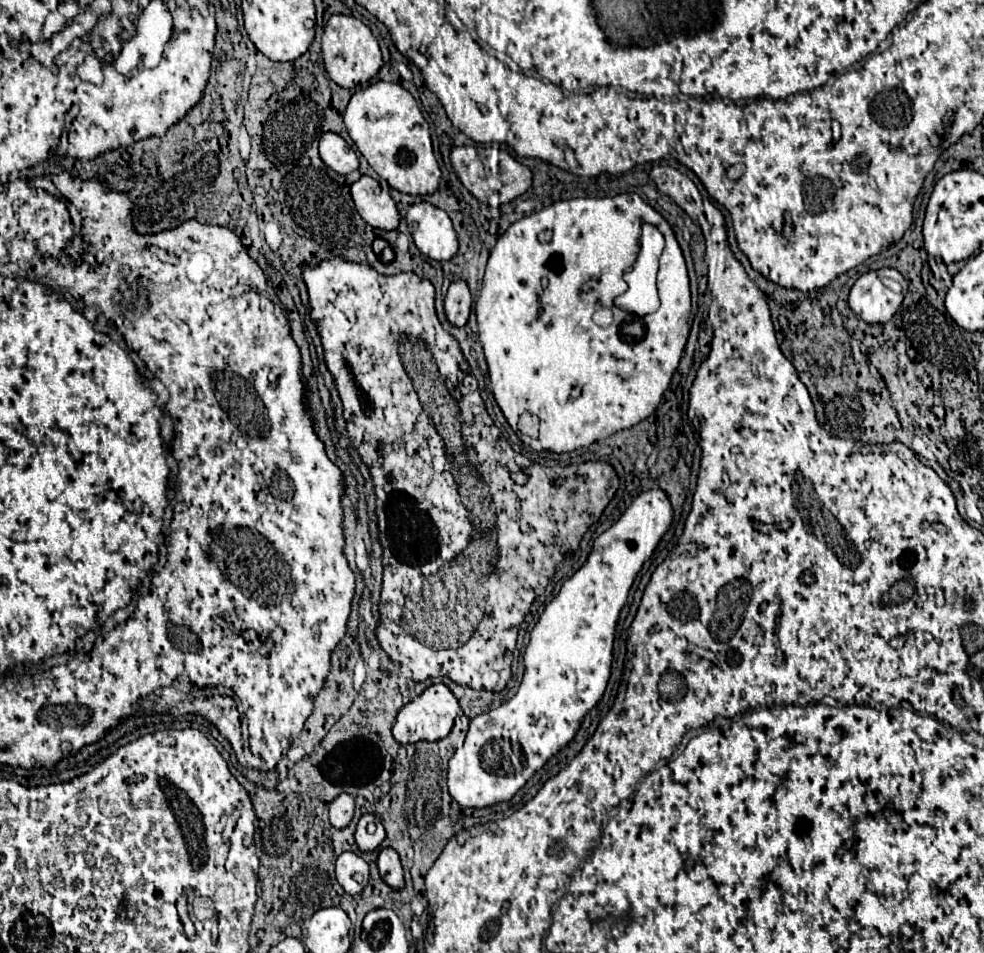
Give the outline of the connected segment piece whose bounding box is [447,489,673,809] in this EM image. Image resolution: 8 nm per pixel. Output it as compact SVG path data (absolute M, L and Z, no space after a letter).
M663 489L637 495L619 521L595 539L587 563L563 583L559 595L545 607L531 631L525 651L527 669L519 691L501 707L477 715L463 747L449 761L449 793L461 807L483 809L513 799L535 771L575 737L583 717L599 703L607 687L617 617L629 589L671 521L673 507Z

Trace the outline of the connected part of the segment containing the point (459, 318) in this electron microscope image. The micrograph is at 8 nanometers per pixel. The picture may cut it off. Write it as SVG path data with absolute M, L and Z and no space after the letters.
M463 279L459 281L453 281L447 289L447 295L445 295L445 315L447 319L457 325L457 327L463 327L467 323L467 317L471 313L471 293L469 293L469 287Z

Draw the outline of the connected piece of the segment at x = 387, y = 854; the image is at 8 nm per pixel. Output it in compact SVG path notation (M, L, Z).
M385 847L385 849L379 853L377 865L379 865L379 873L381 873L383 881L385 881L389 887L401 889L401 887L405 885L405 881L403 881L403 867L401 867L401 861L399 861L399 855L397 855L395 849Z

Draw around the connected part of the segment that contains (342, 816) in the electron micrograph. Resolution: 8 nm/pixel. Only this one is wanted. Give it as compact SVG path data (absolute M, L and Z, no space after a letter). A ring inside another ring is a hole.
M341 793L329 807L329 819L331 819L331 825L335 829L343 829L351 823L353 819L353 797L347 795L347 793Z

